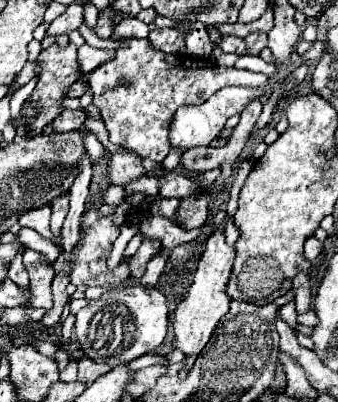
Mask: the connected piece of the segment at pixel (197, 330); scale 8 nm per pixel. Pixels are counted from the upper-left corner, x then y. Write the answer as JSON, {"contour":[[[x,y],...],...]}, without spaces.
{"contour":[[[213,230],[209,234],[209,238],[205,242],[205,250],[203,250],[203,254],[197,262],[197,270],[193,274],[193,284],[189,286],[183,300],[179,302],[179,306],[175,310],[175,318],[173,318],[173,328],[175,328],[173,348],[181,350],[185,354],[185,368],[179,372],[179,378],[187,378],[187,374],[189,374],[191,366],[195,364],[197,356],[201,354],[205,344],[209,342],[217,322],[229,310],[231,300],[229,300],[229,294],[227,294],[227,282],[229,282],[229,276],[231,276],[233,258],[235,258],[235,248],[225,244],[223,230]]]}

